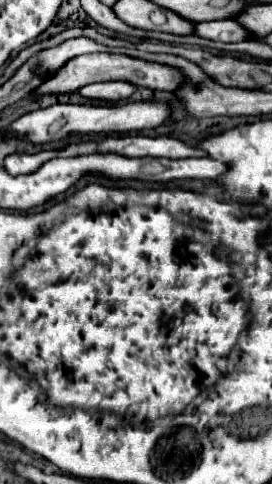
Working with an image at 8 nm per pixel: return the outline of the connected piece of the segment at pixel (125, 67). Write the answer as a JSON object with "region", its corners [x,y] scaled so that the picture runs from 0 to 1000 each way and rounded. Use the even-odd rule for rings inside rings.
{"region":[[[316,112],[316,116],[287,116],[272,124],[250,124],[228,140],[213,140],[213,149],[199,157],[184,157],[184,165],[162,165],[162,174],[147,174],[147,182],[132,182],[132,190],[118,190],[118,194],[132,194],[132,198],[265,194],[316,174],[412,169],[412,165],[463,165],[507,182],[610,186],[610,190],[640,190],[669,174],[662,149],[625,136],[559,132],[559,128],[529,128],[529,124],[500,124],[500,120],[441,116],[441,112]]]}

